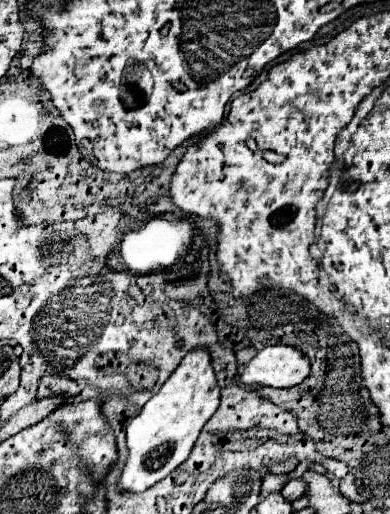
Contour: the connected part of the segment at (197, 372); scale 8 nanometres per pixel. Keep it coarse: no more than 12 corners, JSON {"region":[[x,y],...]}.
{"region":[[192,350],[126,426],[118,492],[144,492],[192,452],[220,404]]}

